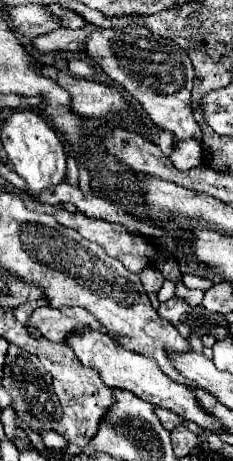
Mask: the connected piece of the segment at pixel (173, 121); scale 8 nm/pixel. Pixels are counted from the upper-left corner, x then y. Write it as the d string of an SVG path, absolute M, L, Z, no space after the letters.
M130 24L126 28L96 30L90 34L86 52L94 64L98 64L120 88L130 92L148 112L154 124L174 132L176 140L196 136L202 140L198 122L194 120L190 106L190 92L194 86L194 68L188 52L178 48L174 40L154 36L148 28Z

